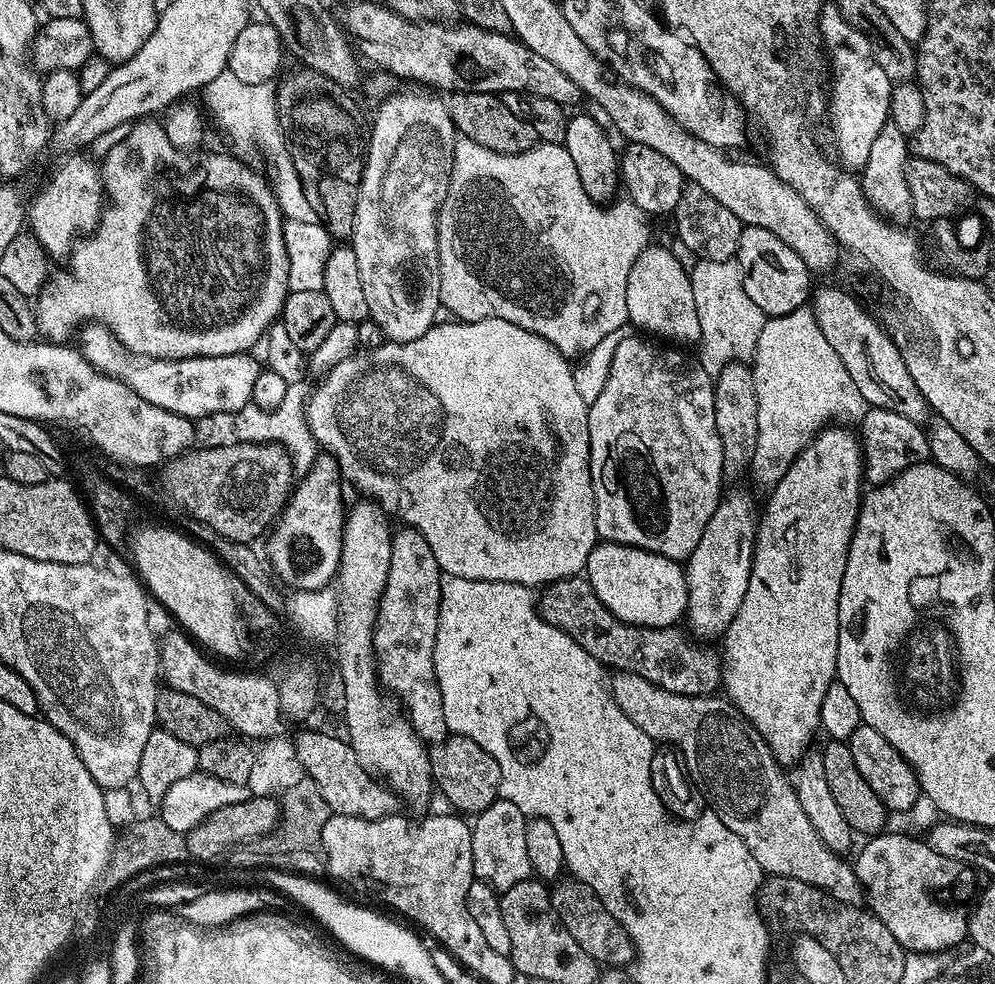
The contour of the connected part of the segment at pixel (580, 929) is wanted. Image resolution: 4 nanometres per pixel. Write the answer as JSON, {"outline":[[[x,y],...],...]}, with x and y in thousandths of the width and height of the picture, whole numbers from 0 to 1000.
{"outline":[[[575,892],[564,893],[558,901],[553,907],[555,919],[563,931],[563,936],[569,941],[569,945],[573,945],[577,957],[581,957],[581,961],[585,961],[585,965],[589,965],[589,970],[598,976],[600,981],[617,984],[634,981],[637,976],[635,955],[626,941],[617,933],[617,929],[609,925],[603,913],[588,898]]]}

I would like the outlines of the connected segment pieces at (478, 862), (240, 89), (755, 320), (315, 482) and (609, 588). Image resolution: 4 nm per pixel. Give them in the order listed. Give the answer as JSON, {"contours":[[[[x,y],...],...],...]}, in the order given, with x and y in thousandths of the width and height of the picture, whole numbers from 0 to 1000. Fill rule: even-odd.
{"contours":[[[[501,811],[488,823],[482,825],[477,833],[473,838],[475,891],[499,904],[532,893],[536,885],[529,864],[531,831],[527,825],[521,822],[517,815]]],[[[226,71],[219,79],[205,87],[205,106],[211,117],[217,121],[221,130],[229,130],[233,138],[250,138],[261,145],[265,159],[269,162],[269,171],[273,174],[271,186],[273,196],[285,217],[310,217],[314,215],[312,205],[304,193],[304,185],[299,181],[299,173],[295,173],[295,165],[289,155],[289,148],[285,144],[285,135],[281,133],[281,121],[277,115],[278,90],[272,84],[248,85],[239,83],[235,75]]],[[[701,263],[698,267],[694,269],[693,279],[697,311],[702,311],[702,331],[706,331],[702,365],[710,380],[719,384],[730,372],[755,367],[760,361],[762,339],[766,339],[770,322],[762,311],[758,311],[754,299],[750,299],[750,291],[746,291],[746,274],[739,263],[726,266]]],[[[322,461],[306,489],[294,495],[269,549],[267,569],[272,580],[301,601],[320,601],[331,597],[342,579],[342,560],[346,546],[348,511],[342,505],[344,485],[333,462]]],[[[600,552],[589,574],[589,588],[605,616],[625,632],[650,638],[673,638],[691,621],[691,586],[684,570],[632,553]]]]}

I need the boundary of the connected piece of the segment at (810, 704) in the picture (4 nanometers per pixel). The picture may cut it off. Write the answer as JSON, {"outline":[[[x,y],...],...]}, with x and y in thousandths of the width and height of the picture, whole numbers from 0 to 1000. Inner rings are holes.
{"outline":[[[832,433],[821,441],[818,446],[812,450],[811,453],[806,456],[802,461],[800,468],[790,478],[790,482],[784,489],[781,490],[779,496],[775,497],[774,503],[776,504],[772,508],[772,513],[767,513],[766,523],[762,528],[762,536],[760,538],[760,552],[756,554],[756,578],[754,579],[754,591],[750,596],[750,608],[746,608],[746,616],[742,616],[742,624],[738,624],[738,628],[734,632],[731,642],[726,647],[726,699],[733,708],[738,709],[740,720],[750,731],[762,742],[762,746],[766,746],[766,750],[774,758],[774,762],[778,766],[778,770],[785,778],[803,777],[806,769],[813,763],[814,757],[812,755],[816,752],[816,743],[821,743],[824,740],[824,723],[826,722],[826,709],[830,709],[830,701],[834,701],[834,697],[841,690],[840,686],[840,670],[842,669],[842,644],[844,643],[844,633],[842,632],[842,608],[844,607],[844,601],[846,600],[846,587],[850,583],[850,567],[852,566],[852,560],[854,559],[854,551],[856,550],[856,544],[860,541],[860,527],[864,521],[864,509],[866,507],[866,499],[864,495],[869,495],[870,489],[868,486],[868,461],[864,454],[864,448],[861,440],[856,439],[843,439],[842,436],[836,435],[840,433]]]}

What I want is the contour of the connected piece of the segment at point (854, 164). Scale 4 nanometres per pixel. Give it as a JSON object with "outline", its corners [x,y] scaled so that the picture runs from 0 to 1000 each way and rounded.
{"outline":[[[829,3],[824,9],[822,23],[827,48],[834,51],[834,101],[830,118],[833,123],[836,121],[836,138],[840,141],[841,152],[844,153],[843,162],[853,172],[866,173],[870,169],[870,161],[874,161],[874,148],[878,148],[878,140],[882,140],[882,132],[886,132],[889,126],[893,125],[892,109],[897,84],[890,79],[890,75],[886,75],[886,67],[882,67],[882,63],[878,63],[878,59],[869,52],[870,42],[867,35],[850,23],[839,3]]]}

